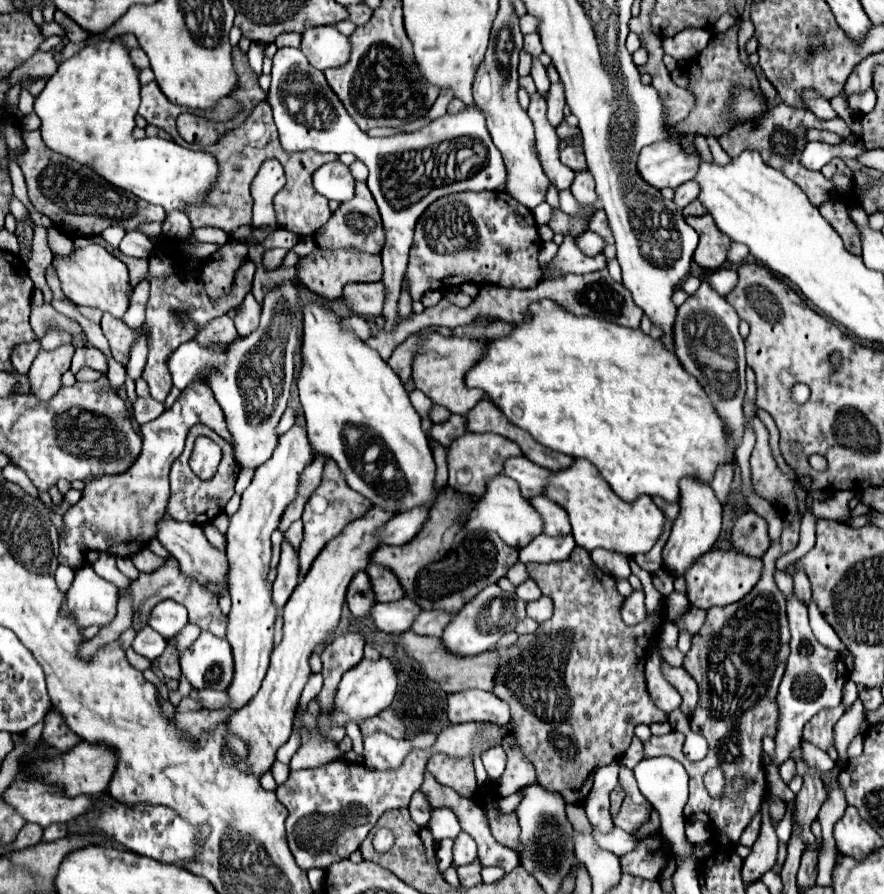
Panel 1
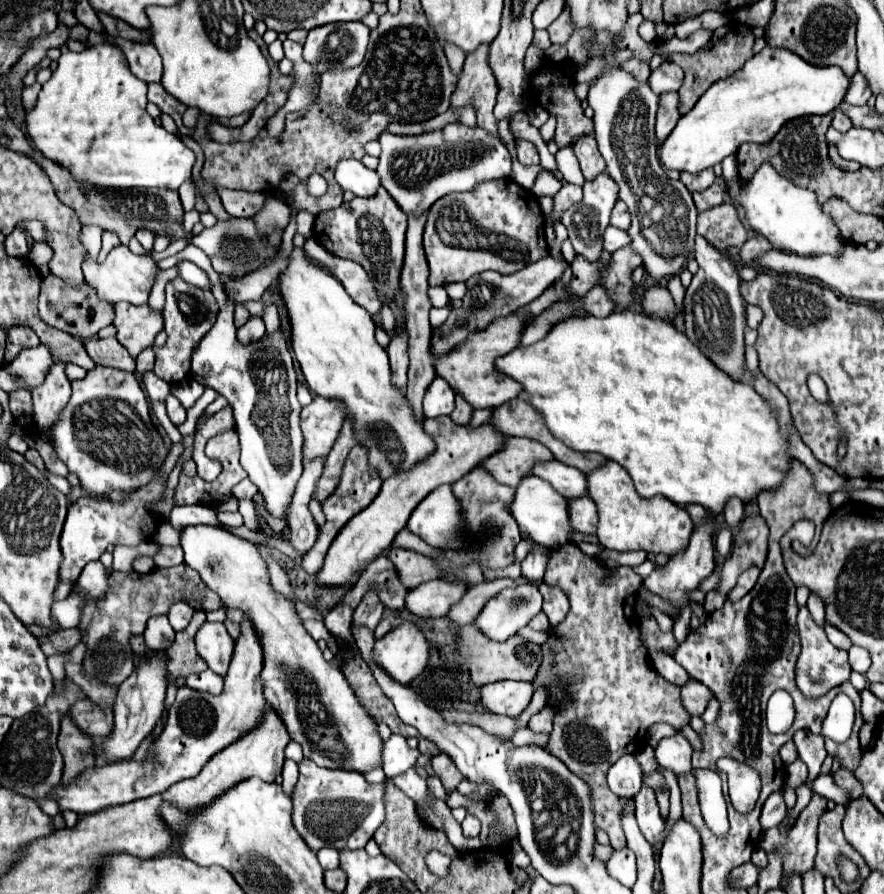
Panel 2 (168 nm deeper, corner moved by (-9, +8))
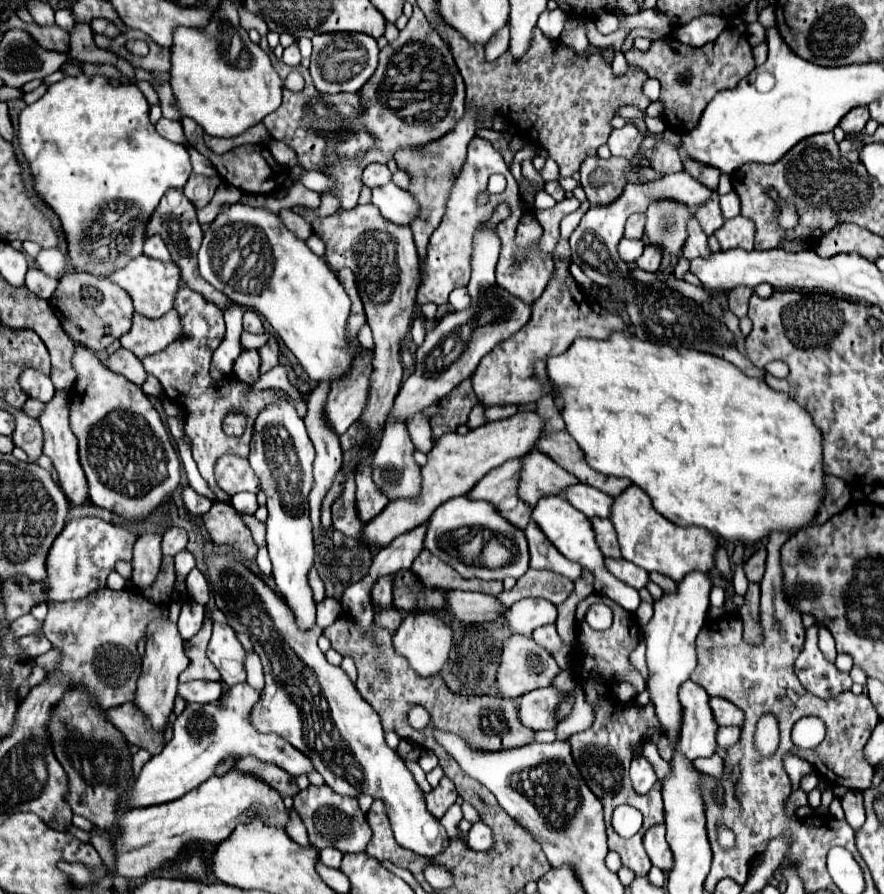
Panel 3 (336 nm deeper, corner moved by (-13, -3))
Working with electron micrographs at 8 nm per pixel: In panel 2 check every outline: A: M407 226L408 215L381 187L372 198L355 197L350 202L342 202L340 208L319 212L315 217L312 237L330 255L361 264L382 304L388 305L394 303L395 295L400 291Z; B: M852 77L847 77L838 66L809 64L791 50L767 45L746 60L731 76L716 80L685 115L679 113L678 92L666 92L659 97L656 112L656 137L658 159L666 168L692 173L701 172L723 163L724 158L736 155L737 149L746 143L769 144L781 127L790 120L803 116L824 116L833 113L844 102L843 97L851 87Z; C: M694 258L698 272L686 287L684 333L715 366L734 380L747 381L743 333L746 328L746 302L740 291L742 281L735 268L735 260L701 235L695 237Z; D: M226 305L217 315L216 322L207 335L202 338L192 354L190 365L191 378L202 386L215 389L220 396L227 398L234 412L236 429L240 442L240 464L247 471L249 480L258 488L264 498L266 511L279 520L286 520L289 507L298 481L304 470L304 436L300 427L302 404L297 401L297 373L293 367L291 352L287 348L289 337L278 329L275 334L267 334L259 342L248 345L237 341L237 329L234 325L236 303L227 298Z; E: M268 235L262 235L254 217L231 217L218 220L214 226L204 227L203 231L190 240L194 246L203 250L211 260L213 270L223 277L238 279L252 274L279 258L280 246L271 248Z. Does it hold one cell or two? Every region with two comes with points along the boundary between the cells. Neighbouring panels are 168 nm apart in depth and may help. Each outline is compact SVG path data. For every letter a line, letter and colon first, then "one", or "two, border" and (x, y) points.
A: one
B: two, border (681, 115), (674, 128), (658, 145)
C: one
D: one
E: one

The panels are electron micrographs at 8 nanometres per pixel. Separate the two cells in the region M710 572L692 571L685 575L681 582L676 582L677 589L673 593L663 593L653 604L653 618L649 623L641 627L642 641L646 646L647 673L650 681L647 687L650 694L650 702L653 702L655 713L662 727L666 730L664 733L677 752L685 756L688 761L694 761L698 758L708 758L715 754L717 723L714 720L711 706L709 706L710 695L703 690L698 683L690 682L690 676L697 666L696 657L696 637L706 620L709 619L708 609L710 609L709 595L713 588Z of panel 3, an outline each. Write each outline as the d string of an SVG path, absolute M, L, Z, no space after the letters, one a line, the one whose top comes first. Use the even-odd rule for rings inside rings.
M692 571L692 573L688 573L681 582L676 582L677 589L673 593L663 593L659 600L652 603L654 610L653 618L650 619L647 625L641 627L642 641L645 642L646 646L647 673L650 678L650 681L647 682L650 702L653 702L657 718L666 730L664 734L672 741L675 747L680 737L680 726L682 726L682 706L678 699L678 691L680 691L681 684L690 680L690 676L695 670L695 666L697 666L695 642L698 633L705 626L706 620L709 619L709 592L713 588L711 581L710 572Z
M684 682L680 685L678 699L682 706L682 726L680 726L680 737L675 749L688 761L698 758L708 758L715 754L717 723L714 720L711 706L709 706L710 695L703 690L698 683Z

